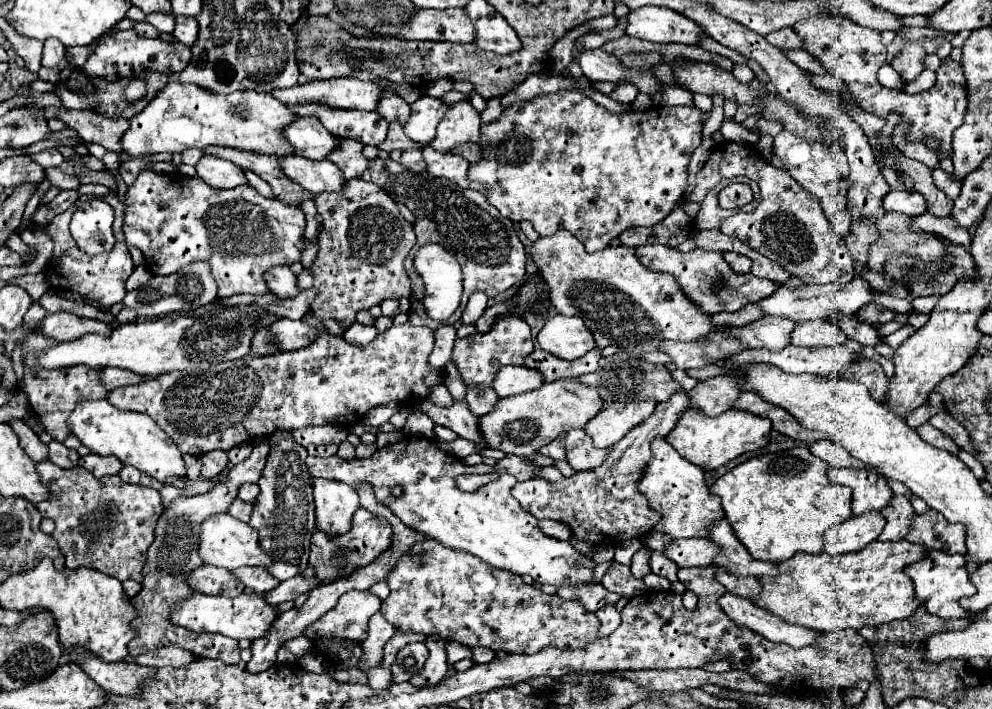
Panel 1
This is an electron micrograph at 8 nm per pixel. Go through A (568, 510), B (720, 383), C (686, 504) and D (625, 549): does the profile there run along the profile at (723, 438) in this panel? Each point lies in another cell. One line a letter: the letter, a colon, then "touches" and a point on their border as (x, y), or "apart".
A: touches (678, 421)
B: touches (708, 415)
C: touches (682, 455)
D: apart

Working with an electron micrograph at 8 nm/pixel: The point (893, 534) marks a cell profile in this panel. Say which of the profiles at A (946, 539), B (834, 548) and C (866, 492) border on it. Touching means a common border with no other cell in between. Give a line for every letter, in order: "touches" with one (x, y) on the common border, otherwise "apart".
A: touches (909, 526)
B: touches (884, 524)
C: touches (887, 504)

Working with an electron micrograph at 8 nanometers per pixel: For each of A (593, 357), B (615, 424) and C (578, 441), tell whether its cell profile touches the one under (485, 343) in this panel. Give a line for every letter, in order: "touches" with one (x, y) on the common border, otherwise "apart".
A: touches (527, 355)
B: apart
C: apart

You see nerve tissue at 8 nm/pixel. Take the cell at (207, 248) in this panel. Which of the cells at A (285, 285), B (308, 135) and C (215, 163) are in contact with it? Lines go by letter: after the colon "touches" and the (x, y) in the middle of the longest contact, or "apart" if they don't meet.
A: touches (268, 270)
B: apart
C: touches (219, 188)

